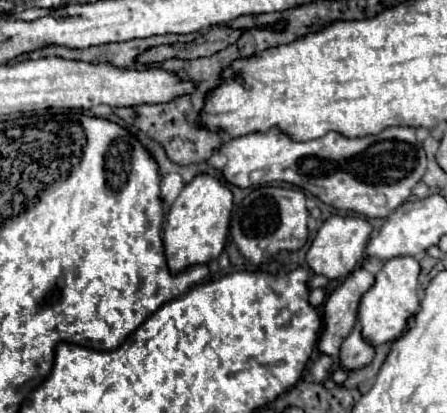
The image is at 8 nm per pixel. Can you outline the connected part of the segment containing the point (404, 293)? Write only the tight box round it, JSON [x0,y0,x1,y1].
[357,256,419,346]

